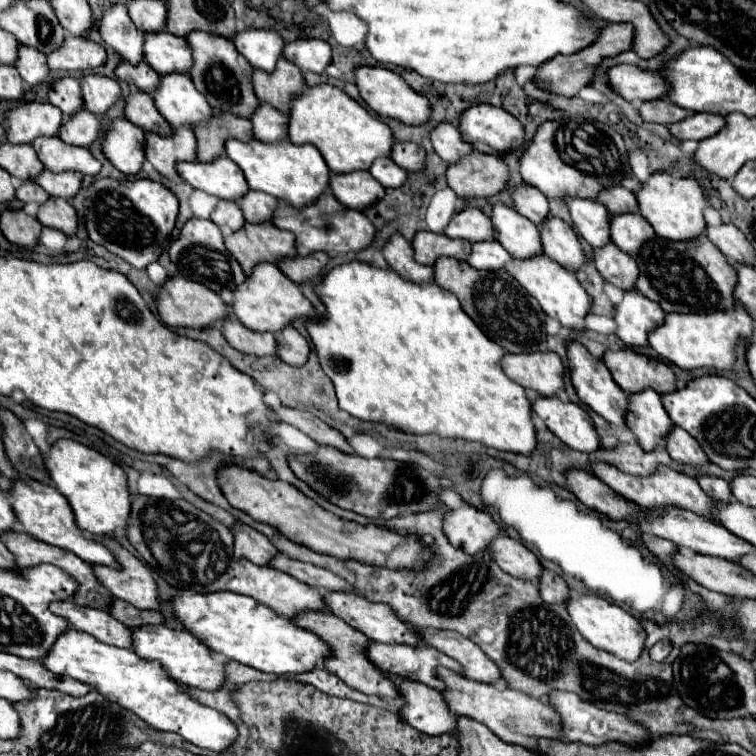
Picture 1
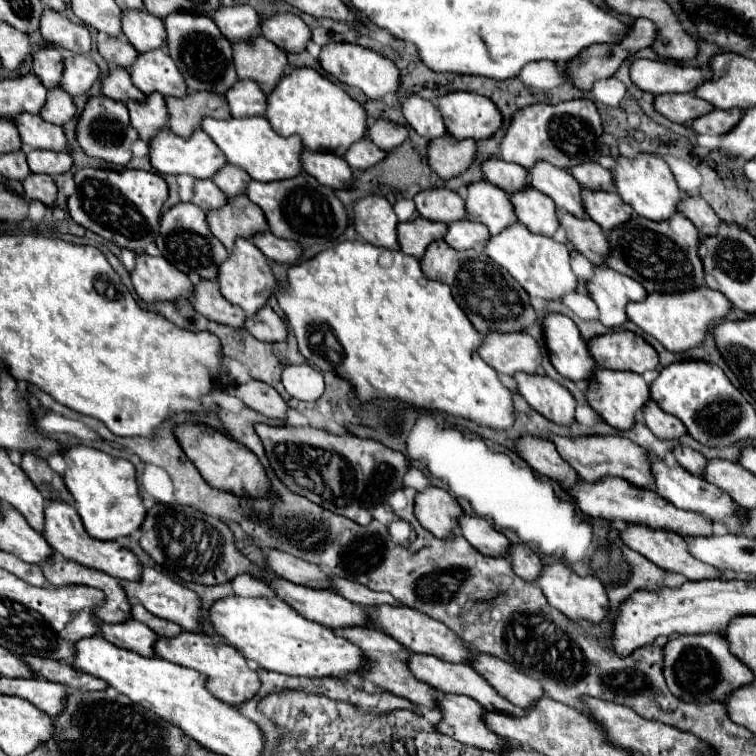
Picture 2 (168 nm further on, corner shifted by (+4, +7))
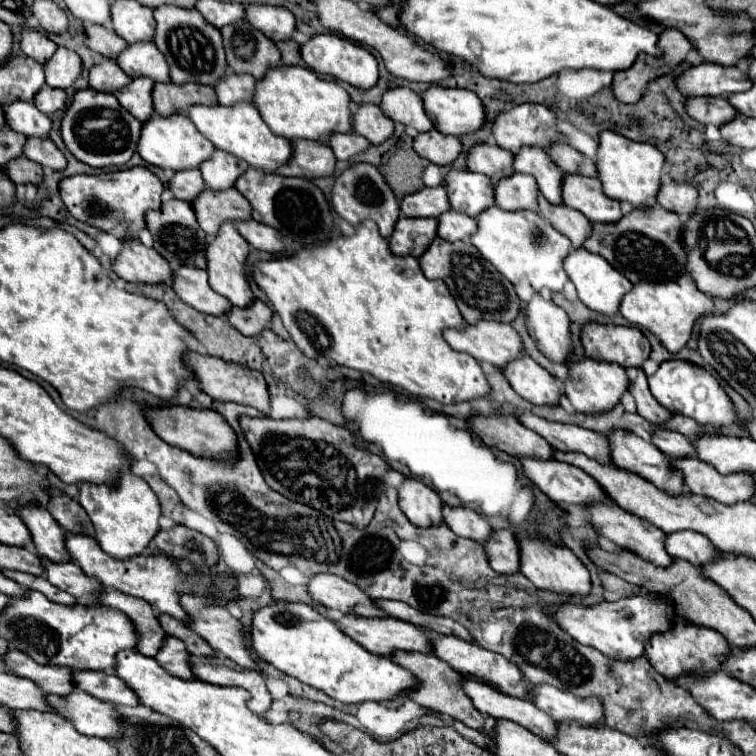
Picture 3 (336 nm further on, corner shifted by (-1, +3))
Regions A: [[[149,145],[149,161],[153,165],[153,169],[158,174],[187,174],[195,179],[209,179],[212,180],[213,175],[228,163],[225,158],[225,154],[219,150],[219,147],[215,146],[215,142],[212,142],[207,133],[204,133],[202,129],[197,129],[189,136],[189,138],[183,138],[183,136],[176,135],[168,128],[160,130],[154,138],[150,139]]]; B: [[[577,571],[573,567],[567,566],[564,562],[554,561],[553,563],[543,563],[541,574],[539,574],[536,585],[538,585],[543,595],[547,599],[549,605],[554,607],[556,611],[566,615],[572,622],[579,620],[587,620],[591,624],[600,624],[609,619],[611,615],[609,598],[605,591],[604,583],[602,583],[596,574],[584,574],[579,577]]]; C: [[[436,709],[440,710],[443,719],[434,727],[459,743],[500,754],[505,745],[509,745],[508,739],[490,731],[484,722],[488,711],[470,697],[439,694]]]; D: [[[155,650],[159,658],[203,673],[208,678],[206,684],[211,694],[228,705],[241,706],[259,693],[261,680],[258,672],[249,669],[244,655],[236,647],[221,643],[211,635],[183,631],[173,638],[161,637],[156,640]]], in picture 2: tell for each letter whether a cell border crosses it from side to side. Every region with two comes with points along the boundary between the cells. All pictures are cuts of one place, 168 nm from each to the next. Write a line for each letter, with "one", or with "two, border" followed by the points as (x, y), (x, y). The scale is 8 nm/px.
A: one
B: one
C: one
D: one

